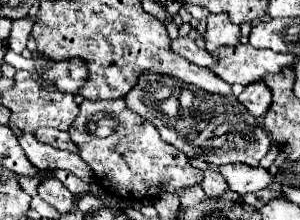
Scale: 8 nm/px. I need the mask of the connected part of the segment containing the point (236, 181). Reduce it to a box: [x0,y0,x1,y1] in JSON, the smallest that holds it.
[218,163,272,195]

